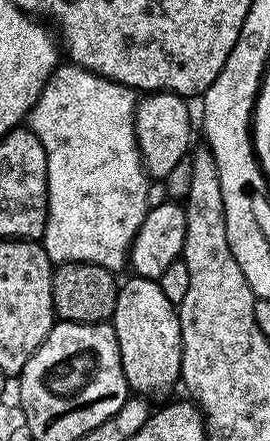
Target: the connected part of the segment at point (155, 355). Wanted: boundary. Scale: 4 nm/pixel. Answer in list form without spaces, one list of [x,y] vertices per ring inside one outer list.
[[[139,277],[129,280],[119,284],[110,325],[120,346],[120,360],[129,388],[141,396],[152,397],[155,391],[177,386],[180,378],[180,316],[177,304],[162,293],[157,280]]]

